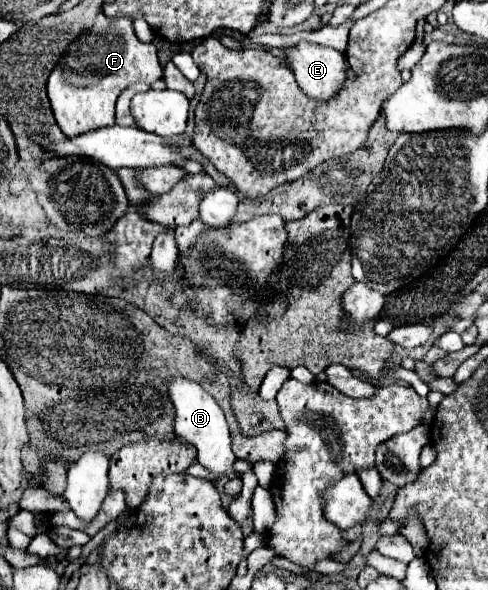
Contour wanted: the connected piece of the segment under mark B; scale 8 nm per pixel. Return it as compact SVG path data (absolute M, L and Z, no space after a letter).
M170 376L166 380L168 384L168 396L174 404L176 410L176 418L174 418L174 430L176 436L182 442L188 442L192 446L196 446L198 450L198 464L202 464L204 468L208 468L212 474L220 474L220 476L236 476L234 472L234 452L230 448L230 432L228 432L228 422L226 416L222 412L222 408L218 406L218 402L214 400L212 394L208 394L198 382L190 380L190 378L182 378L182 376Z

